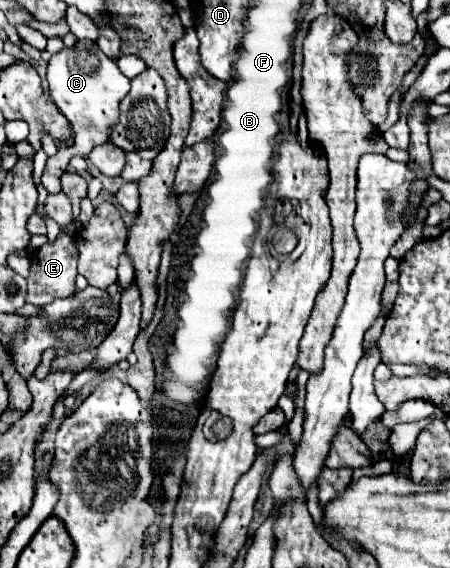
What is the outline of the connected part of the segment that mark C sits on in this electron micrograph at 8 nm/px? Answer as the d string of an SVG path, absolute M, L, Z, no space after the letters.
M78 40L72 50L64 48L62 52L50 58L48 84L54 104L68 118L74 132L74 144L66 150L60 150L60 156L54 154L49 157L42 174L42 184L48 190L48 194L58 194L58 176L66 170L70 158L84 157L92 150L92 146L110 140L112 128L118 124L118 104L122 96L126 96L126 92L130 90L130 78L126 78L120 72L116 62L108 60L108 56L98 48L98 44L90 44L90 40Z

